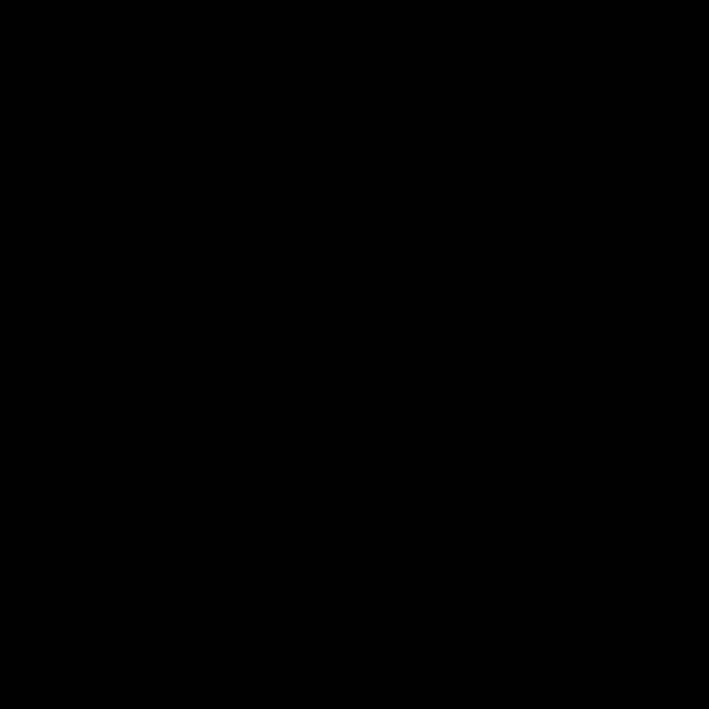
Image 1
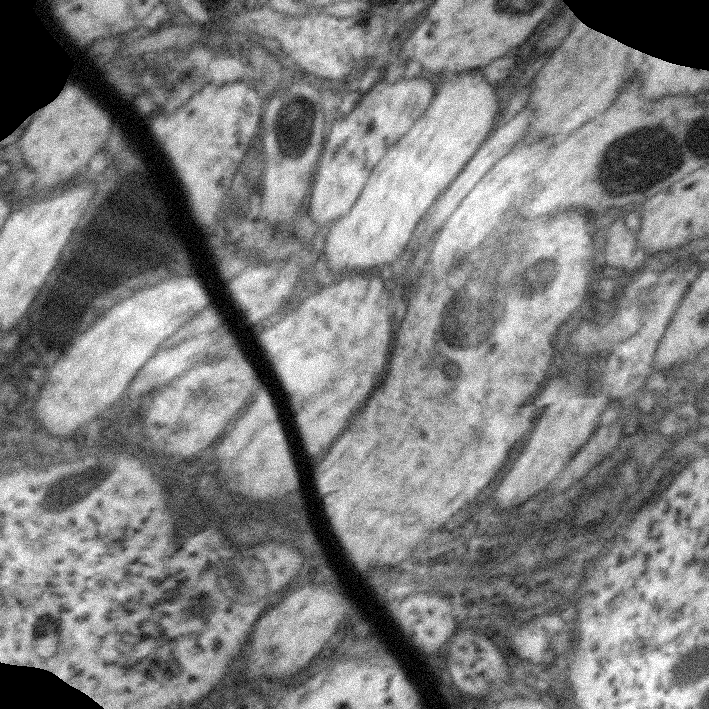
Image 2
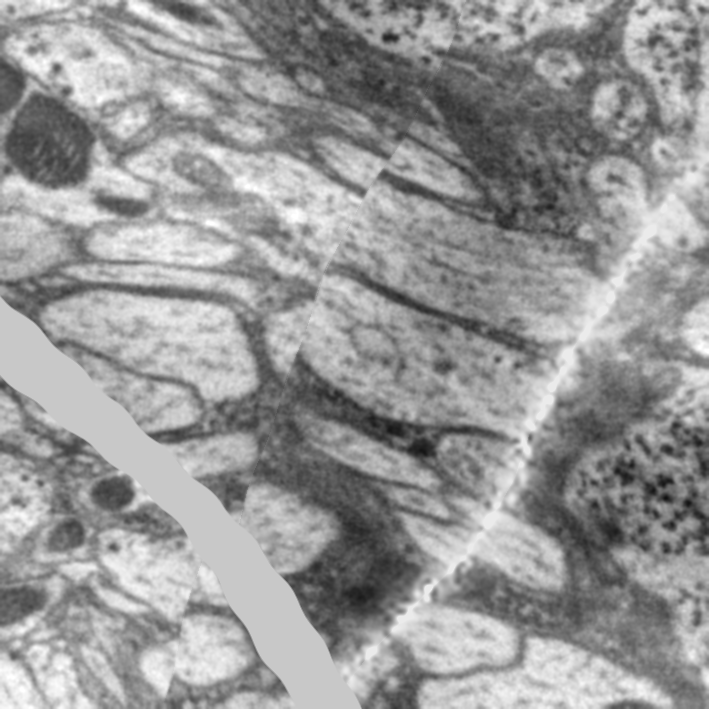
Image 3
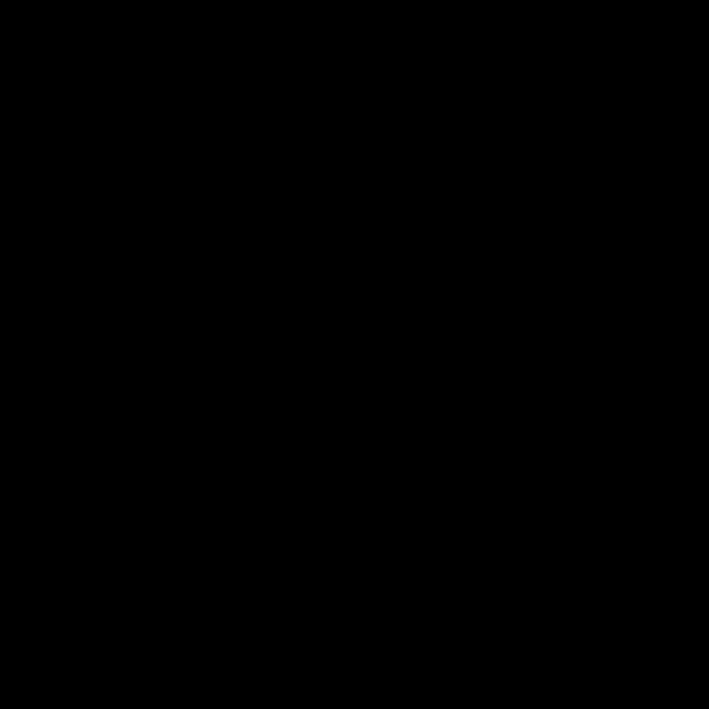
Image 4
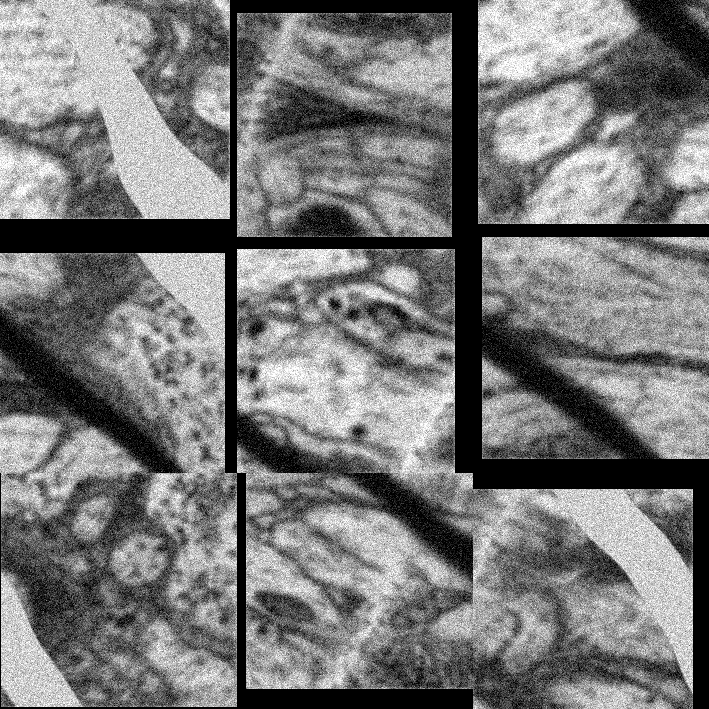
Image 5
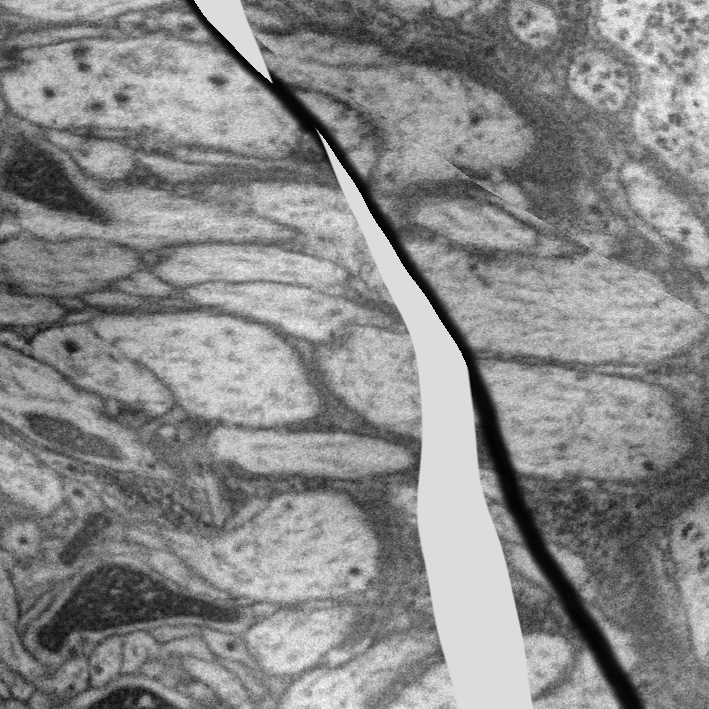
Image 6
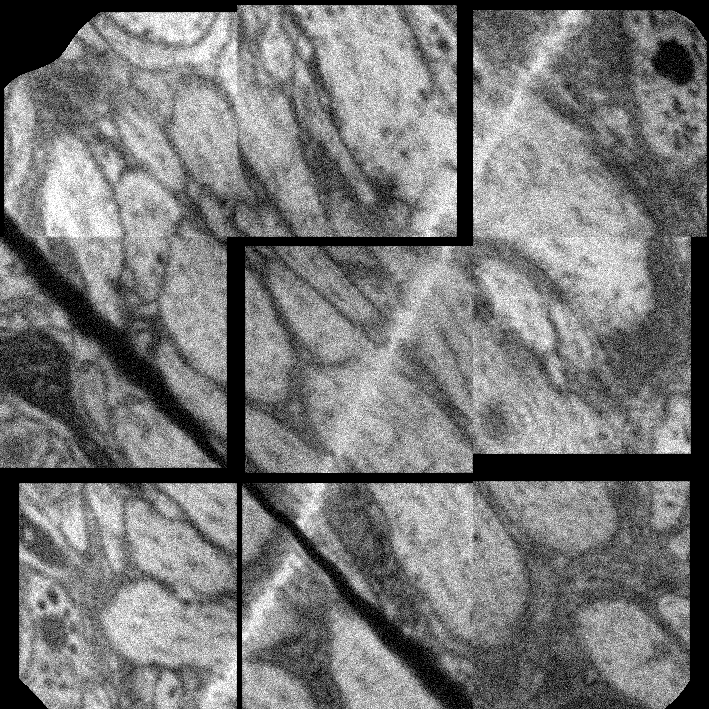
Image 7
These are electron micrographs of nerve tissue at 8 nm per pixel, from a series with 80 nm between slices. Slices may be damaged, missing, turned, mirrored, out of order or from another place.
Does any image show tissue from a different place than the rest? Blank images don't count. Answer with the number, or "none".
none

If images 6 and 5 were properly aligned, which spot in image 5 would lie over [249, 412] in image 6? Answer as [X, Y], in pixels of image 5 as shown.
[496, 377]

